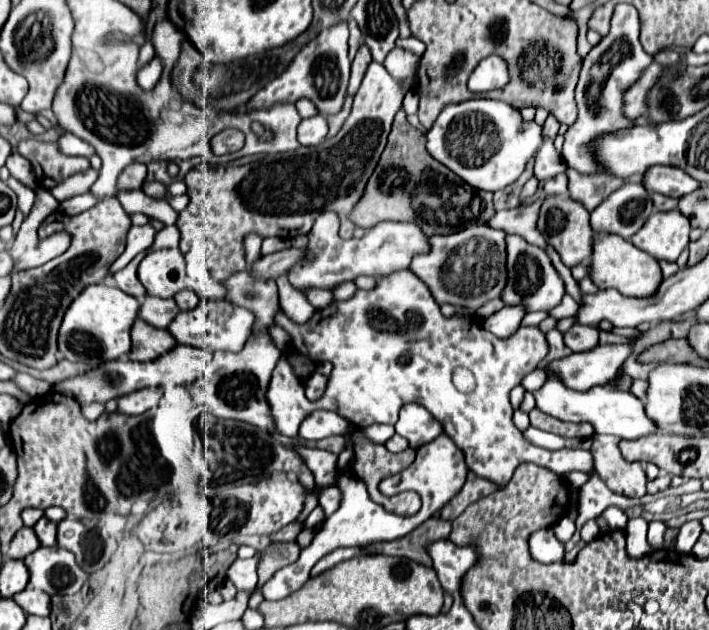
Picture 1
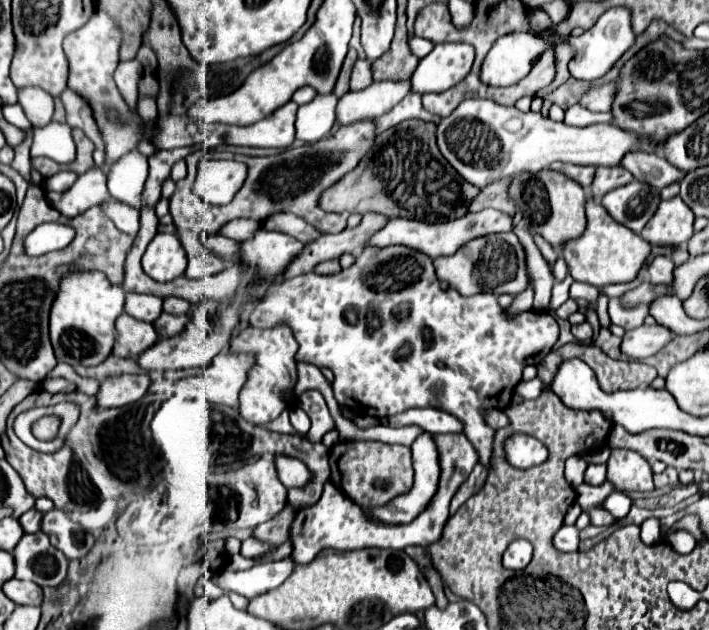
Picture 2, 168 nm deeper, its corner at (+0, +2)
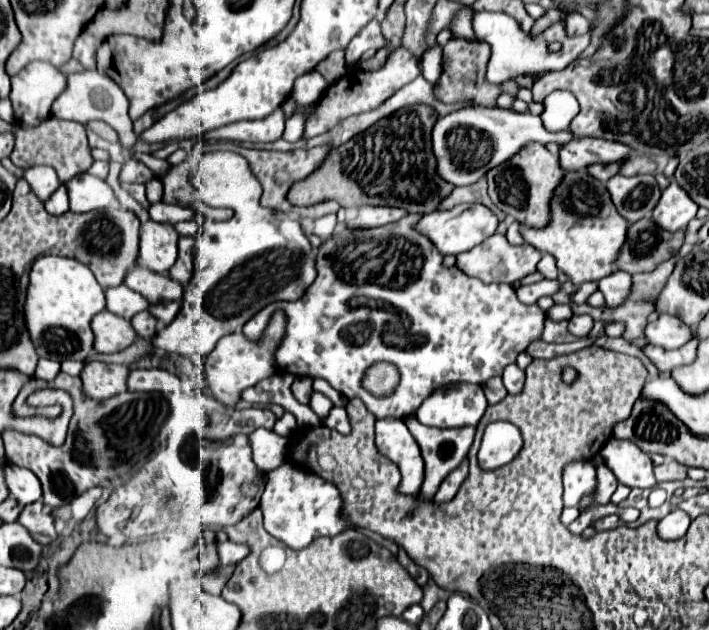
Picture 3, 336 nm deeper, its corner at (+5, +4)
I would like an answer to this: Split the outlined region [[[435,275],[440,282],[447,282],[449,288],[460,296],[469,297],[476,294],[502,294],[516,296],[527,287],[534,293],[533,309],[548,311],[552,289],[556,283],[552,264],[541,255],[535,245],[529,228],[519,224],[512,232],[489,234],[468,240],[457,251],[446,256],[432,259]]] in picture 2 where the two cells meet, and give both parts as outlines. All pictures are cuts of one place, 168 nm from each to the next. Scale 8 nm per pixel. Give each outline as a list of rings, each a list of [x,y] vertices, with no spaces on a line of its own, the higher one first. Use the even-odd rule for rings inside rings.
[[[519,224],[512,232],[517,235],[522,251],[525,251],[526,277],[534,293],[533,309],[548,311],[552,289],[556,283],[552,264],[541,255],[529,228]]]
[[[514,232],[489,234],[468,240],[457,251],[432,259],[435,275],[440,282],[447,282],[449,288],[460,296],[476,294],[502,294],[516,296],[529,287],[526,277],[525,251]]]

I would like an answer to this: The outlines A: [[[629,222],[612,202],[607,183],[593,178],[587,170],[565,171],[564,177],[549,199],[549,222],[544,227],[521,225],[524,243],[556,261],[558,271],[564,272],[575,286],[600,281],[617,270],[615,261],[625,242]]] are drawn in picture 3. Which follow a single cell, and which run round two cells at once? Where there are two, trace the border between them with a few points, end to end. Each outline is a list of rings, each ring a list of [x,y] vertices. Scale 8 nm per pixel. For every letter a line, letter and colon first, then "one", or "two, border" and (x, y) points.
A: one

